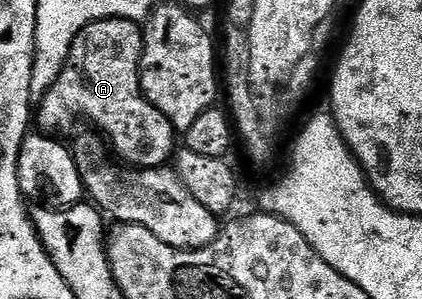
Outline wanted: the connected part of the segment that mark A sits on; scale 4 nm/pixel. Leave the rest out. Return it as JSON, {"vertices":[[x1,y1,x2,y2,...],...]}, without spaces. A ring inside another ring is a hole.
{"vertices":[[101,19,89,23,70,46,70,54,62,69,62,76,46,92,41,104,36,107,36,127,41,134,61,136,61,131,70,131,74,122,83,115,91,119,106,134,109,150,123,164,139,169,144,167,166,167,175,154,176,132,168,117,147,101,142,94,142,32,143,28,133,19]]}

